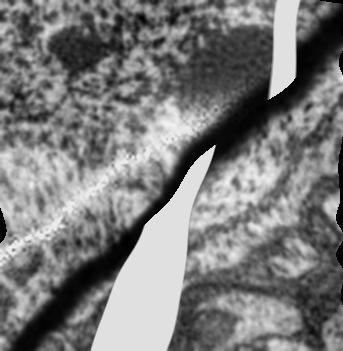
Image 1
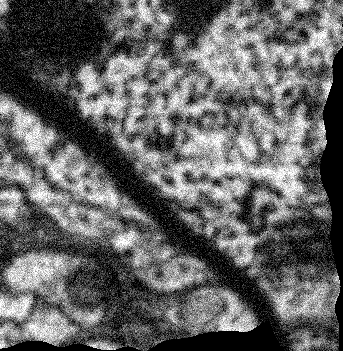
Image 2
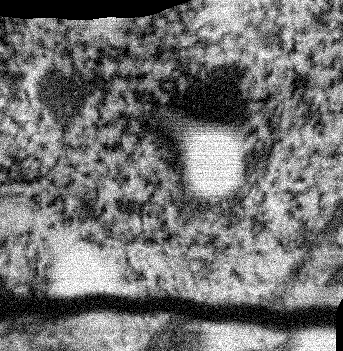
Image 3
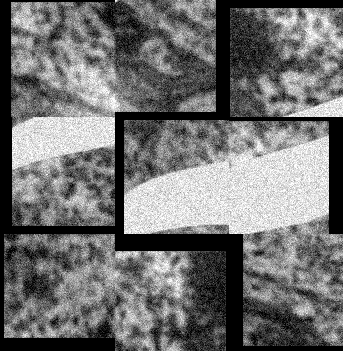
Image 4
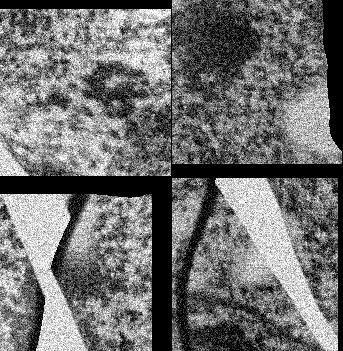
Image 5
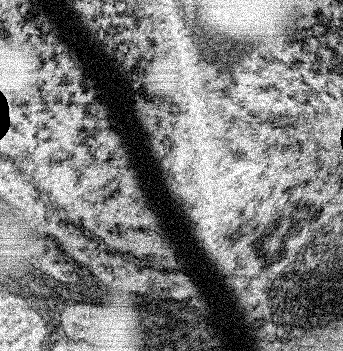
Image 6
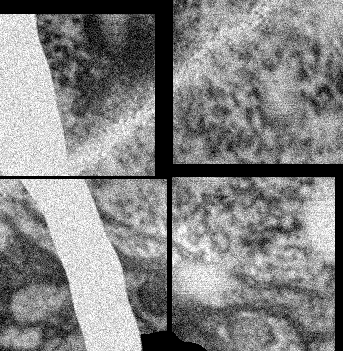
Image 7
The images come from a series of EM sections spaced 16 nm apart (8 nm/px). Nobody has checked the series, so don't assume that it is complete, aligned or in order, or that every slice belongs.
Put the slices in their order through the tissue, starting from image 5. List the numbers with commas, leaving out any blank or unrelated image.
5, 7, 2, 4, 6, 1, 3

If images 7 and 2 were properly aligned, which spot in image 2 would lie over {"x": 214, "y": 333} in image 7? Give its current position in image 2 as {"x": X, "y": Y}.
{"x": 161, "y": 318}

